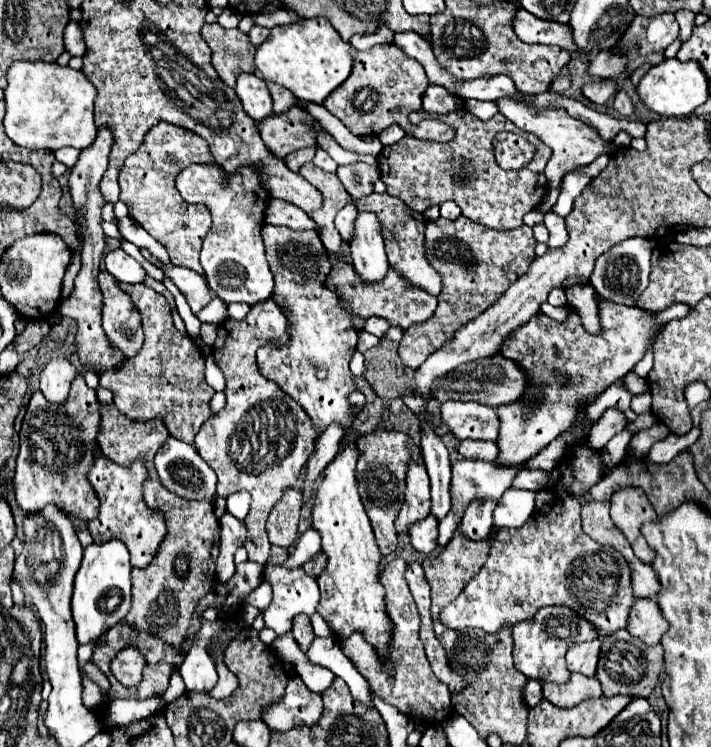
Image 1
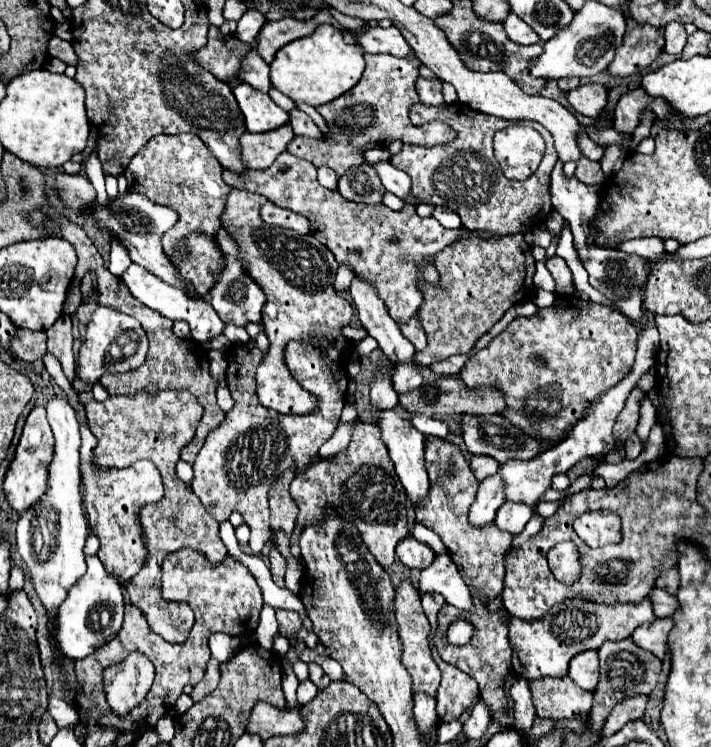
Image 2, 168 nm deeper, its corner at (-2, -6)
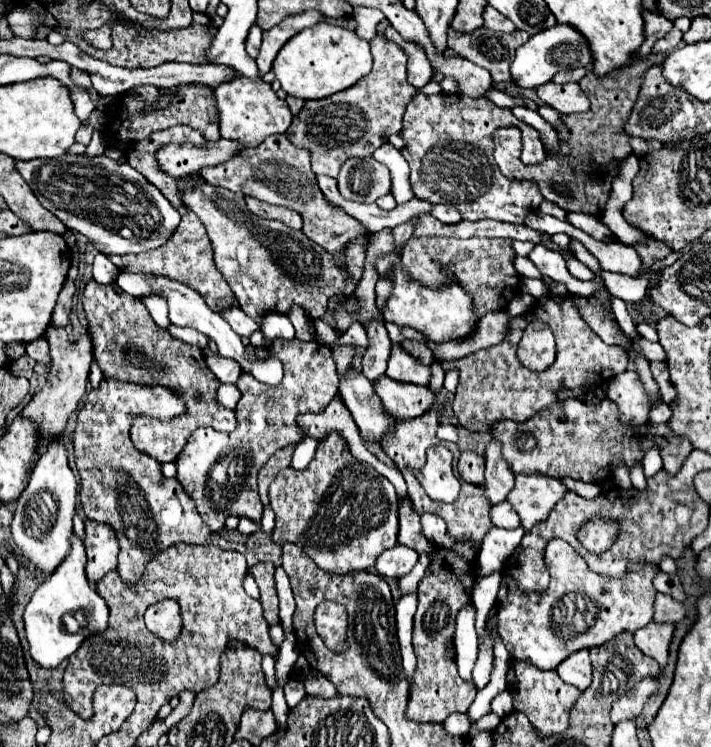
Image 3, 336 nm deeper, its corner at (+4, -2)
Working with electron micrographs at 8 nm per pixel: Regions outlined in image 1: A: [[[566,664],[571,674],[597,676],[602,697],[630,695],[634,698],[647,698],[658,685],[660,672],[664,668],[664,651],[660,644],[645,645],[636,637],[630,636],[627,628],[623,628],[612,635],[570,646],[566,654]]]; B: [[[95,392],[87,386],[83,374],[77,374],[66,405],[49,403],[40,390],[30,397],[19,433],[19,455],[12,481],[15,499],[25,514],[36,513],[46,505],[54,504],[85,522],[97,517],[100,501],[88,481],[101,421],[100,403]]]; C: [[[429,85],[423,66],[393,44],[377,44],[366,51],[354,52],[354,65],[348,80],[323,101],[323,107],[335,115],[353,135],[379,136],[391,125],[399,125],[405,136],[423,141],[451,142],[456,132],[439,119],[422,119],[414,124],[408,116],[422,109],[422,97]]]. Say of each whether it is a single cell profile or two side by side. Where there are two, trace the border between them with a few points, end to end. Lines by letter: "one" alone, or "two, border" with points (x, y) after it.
A: two, border (600, 638), (598, 657), (596, 675)
B: one
C: one

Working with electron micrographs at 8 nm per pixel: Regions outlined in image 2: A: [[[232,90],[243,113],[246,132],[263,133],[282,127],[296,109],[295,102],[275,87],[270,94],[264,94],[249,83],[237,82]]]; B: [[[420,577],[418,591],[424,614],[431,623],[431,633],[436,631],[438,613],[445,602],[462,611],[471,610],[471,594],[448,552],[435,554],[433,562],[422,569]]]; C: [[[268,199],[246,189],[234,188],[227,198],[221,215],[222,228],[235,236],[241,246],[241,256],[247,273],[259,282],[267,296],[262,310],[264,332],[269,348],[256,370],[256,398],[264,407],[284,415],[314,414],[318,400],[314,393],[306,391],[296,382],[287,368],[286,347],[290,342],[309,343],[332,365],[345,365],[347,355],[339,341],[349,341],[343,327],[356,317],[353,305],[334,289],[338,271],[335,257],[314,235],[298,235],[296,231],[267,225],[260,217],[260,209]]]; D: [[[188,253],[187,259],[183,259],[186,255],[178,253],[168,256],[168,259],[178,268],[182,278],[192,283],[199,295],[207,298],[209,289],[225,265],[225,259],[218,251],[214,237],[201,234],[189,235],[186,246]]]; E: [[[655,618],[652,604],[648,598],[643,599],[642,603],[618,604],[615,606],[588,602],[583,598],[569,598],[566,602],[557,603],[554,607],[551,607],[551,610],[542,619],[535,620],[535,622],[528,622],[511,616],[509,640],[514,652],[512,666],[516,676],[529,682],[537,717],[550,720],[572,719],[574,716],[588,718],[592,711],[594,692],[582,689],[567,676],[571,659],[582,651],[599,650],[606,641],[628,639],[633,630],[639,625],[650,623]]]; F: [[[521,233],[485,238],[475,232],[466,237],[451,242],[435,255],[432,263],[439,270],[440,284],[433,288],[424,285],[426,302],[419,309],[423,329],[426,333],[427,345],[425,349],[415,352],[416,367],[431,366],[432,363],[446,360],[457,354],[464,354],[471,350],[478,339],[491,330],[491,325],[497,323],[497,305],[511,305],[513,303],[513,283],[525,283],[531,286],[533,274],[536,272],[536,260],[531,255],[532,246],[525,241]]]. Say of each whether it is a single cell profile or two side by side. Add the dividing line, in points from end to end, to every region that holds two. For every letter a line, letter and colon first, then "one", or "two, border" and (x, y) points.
A: two, border (270, 94), (270, 98), (289, 114)
B: two, border (421, 595), (427, 591), (436, 591), (446, 601)
C: one
D: one
E: two, border (566, 676), (546, 676), (529, 682)
F: one

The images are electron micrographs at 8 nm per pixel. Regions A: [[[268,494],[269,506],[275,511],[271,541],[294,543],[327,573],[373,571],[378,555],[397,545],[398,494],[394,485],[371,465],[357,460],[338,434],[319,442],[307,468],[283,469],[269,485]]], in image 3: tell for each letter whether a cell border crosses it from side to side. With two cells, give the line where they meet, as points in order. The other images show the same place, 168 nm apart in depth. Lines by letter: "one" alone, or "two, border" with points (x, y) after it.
A: one

